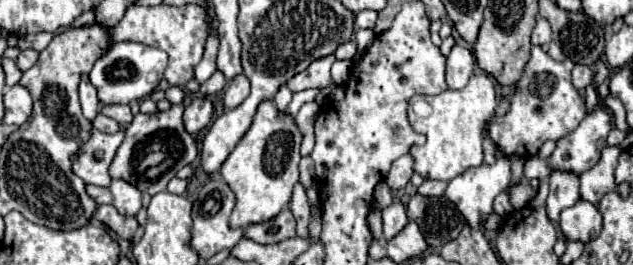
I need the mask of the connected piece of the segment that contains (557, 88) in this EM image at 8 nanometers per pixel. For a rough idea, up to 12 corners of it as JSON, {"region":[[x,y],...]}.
{"region":[[541,46],[509,110],[483,132],[507,158],[537,156],[587,116],[571,60]]}

